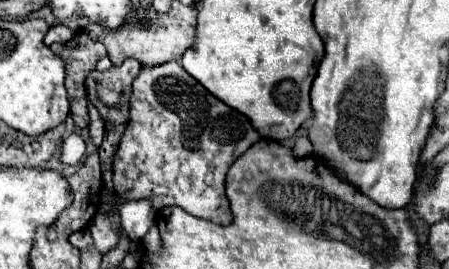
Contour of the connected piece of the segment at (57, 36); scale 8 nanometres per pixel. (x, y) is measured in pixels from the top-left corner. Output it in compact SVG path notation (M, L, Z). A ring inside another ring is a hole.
M55 24L49 28L49 32L45 34L45 44L51 46L53 42L67 42L73 38L73 30L63 26L63 24Z

